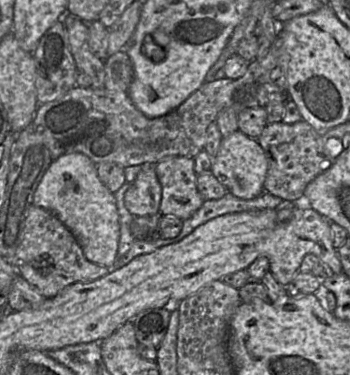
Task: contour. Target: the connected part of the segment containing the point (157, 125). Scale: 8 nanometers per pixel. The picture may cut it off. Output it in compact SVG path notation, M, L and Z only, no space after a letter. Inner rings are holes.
M279 25L279 35L277 38L272 42L269 51L267 54L262 58L255 58L248 64L247 71L243 76L237 79L230 79L230 78L222 78L222 79L215 79L213 81L204 82L199 89L197 89L194 93L192 93L179 107L177 107L172 112L163 115L157 118L148 118L145 116L141 111L139 111L136 106L133 104L132 100L128 95L128 88L133 80L133 67L131 60L126 53L125 50L118 51L117 53L109 56L105 61L105 83L102 88L82 88L79 86L75 86L71 90L69 90L64 96L61 98L48 102L45 104L40 104L36 110L35 117L33 119L33 126L37 133L41 135L43 141L48 148L52 160L56 160L62 155L67 155L71 153L81 153L89 157L96 165L100 162L114 162L122 167L128 166L135 166L135 165L142 165L144 163L158 163L159 161L173 156L184 156L184 157L191 157L195 158L200 151L202 151L205 147L207 141L207 129L210 123L216 121L218 113L225 108L232 108L237 113L244 110L245 108L253 108L253 107L265 107L269 102L283 102L285 103L289 98L288 95L288 85L286 79L286 71L282 65L282 45L281 45L281 37L280 37L280 25Z

